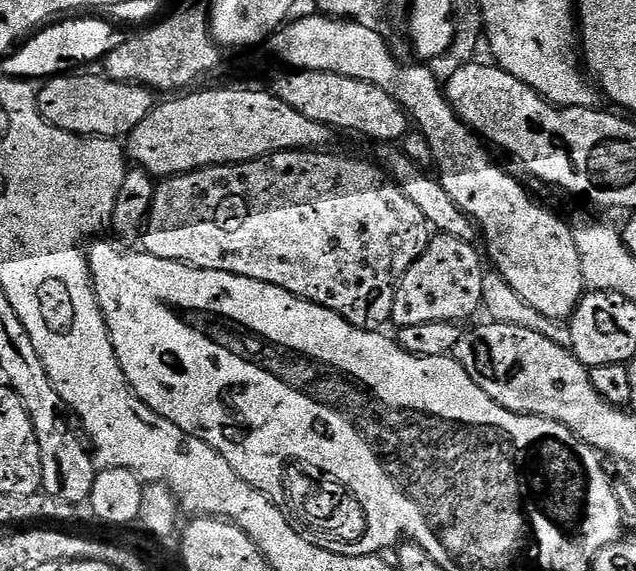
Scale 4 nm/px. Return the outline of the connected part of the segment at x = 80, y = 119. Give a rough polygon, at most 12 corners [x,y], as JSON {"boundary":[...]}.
{"boundary":[[59,74],[39,88],[58,129],[120,141],[157,106],[139,83]]}

